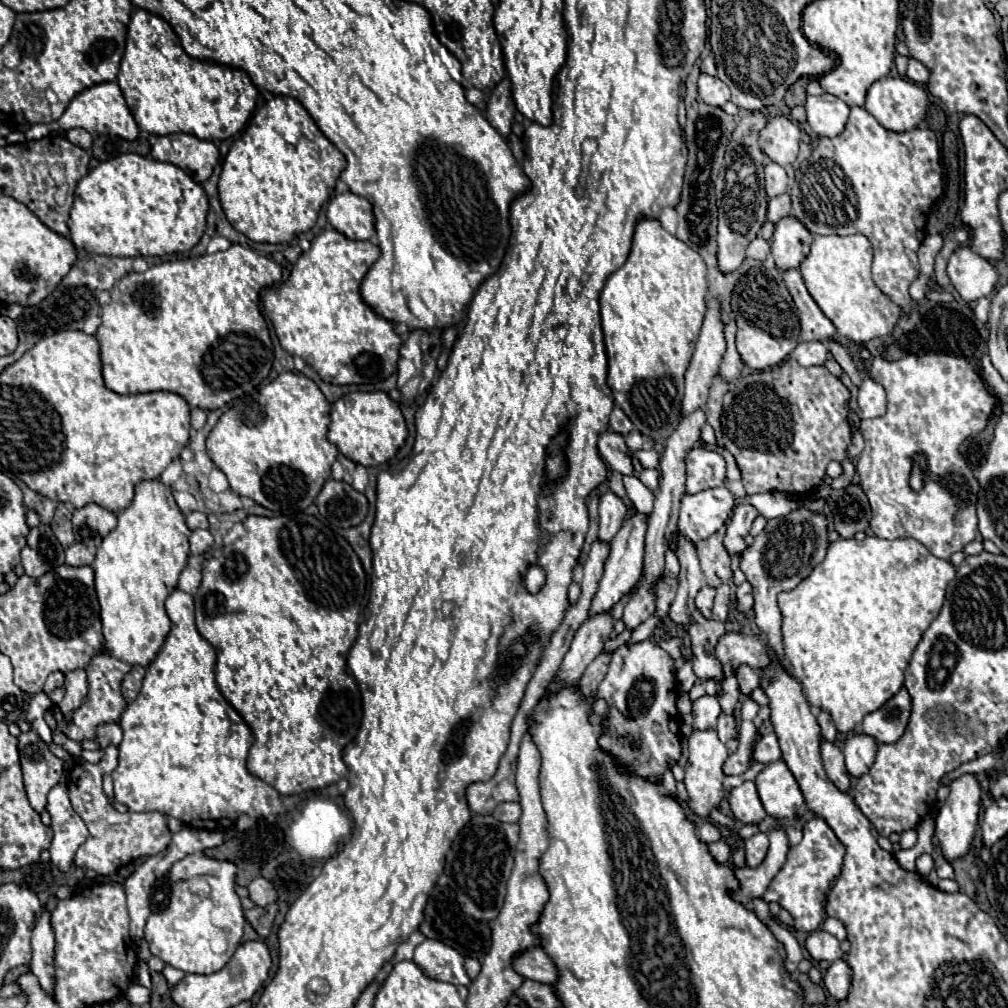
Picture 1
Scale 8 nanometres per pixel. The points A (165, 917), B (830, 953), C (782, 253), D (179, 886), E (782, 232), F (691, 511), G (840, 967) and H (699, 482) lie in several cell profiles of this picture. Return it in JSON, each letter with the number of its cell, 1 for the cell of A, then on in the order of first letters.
{"A":1,"B":2,"C":3,"D":1,"E":3,"F":4,"G":5,"H":6}

